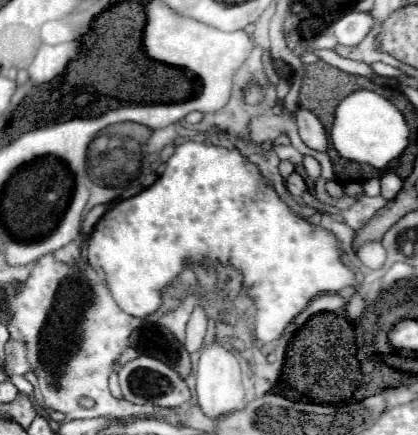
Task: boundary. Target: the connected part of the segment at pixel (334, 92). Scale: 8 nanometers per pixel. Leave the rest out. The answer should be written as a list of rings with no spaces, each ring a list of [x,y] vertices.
[[[317,60],[313,64],[307,64],[301,76],[299,106],[315,112],[321,124],[325,128],[331,128],[337,104],[351,92],[363,88],[379,92],[379,86],[373,84],[369,78],[345,74],[339,68],[329,66],[323,60]]]

